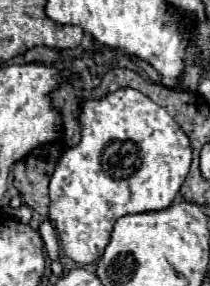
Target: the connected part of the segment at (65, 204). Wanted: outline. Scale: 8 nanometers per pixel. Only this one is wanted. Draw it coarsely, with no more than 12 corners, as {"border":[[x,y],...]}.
{"border":[[136,89],[82,101],[50,221],[88,265],[172,205],[192,149]]}

